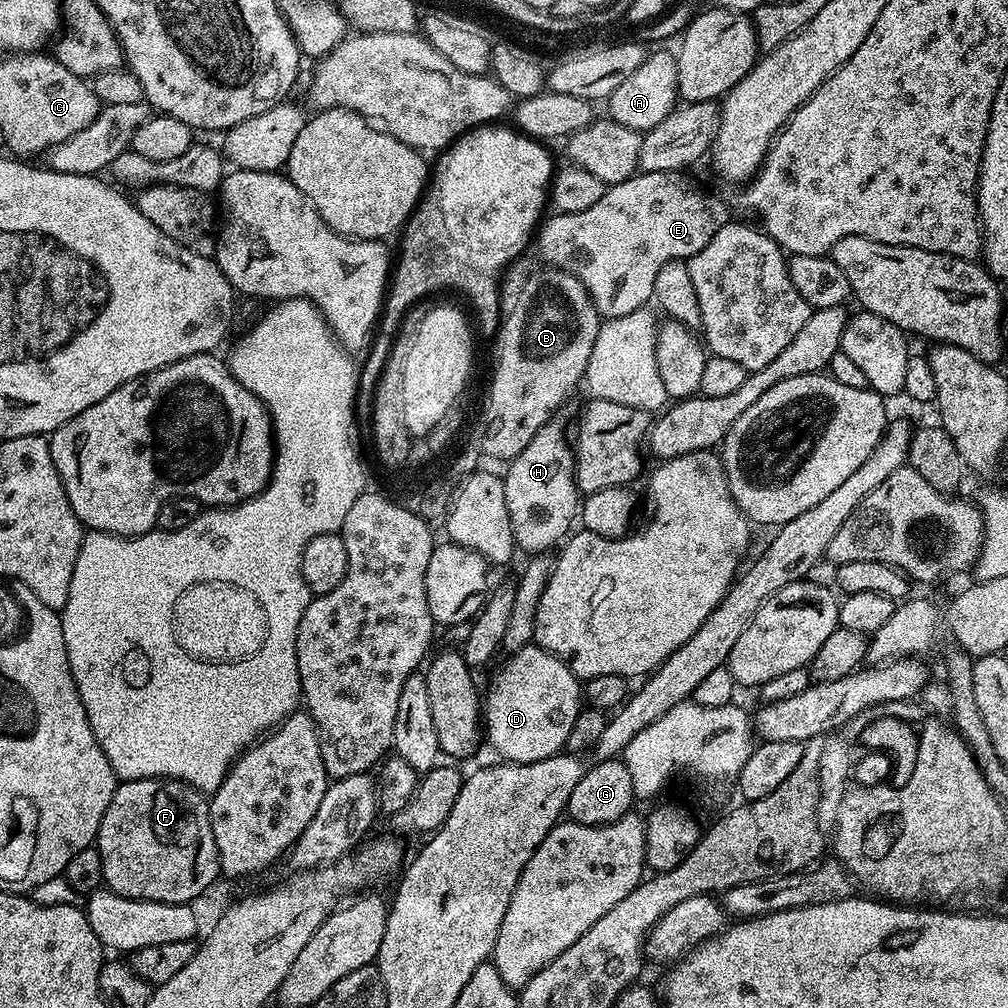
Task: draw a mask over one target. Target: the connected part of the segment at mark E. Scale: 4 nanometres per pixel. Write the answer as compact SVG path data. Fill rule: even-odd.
M640 172L635 176L631 176L629 180L611 185L611 187L604 191L602 198L598 198L598 202L594 202L594 206L590 206L590 210L582 210L578 214L566 214L565 212L552 214L549 220L547 217L538 228L540 256L545 260L543 263L553 268L570 272L578 277L584 283L584 289L590 294L590 298L594 302L596 309L600 311L601 317L610 320L622 318L622 314L630 314L634 310L645 307L653 299L654 278L658 278L658 270L662 270L662 266L671 260L688 261L694 254L698 254L698 250L702 250L702 246L706 246L706 242L710 242L710 238L714 238L714 234L718 234L721 226L729 223L730 220L727 206L718 197L711 196L708 192L703 192L698 185L691 184L684 176L687 175L680 172Z

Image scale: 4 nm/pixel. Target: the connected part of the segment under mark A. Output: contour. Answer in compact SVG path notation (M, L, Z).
M649 51L642 66L638 66L638 70L634 70L634 74L630 74L630 78L622 82L622 86L615 88L606 101L607 115L611 120L641 134L658 126L658 122L669 116L677 104L678 66L671 51L669 53Z

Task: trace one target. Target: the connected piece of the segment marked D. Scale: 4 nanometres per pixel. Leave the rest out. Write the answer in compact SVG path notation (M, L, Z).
M535 643L511 653L507 659L497 670L488 696L486 692L482 700L482 720L486 725L486 732L488 728L488 740L494 751L501 752L505 761L514 764L529 764L555 756L567 745L570 730L582 710L581 681L553 652L548 652Z

